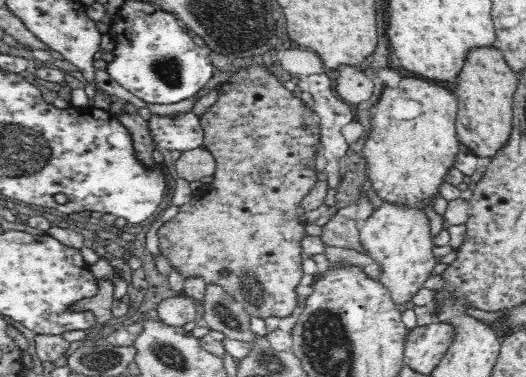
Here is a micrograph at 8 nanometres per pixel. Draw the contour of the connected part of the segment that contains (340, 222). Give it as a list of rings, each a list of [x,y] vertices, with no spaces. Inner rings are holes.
[[[337,213],[322,226],[320,240],[323,240],[326,246],[352,249],[366,254],[367,252],[359,239],[360,225],[361,223],[357,220],[340,216]]]

